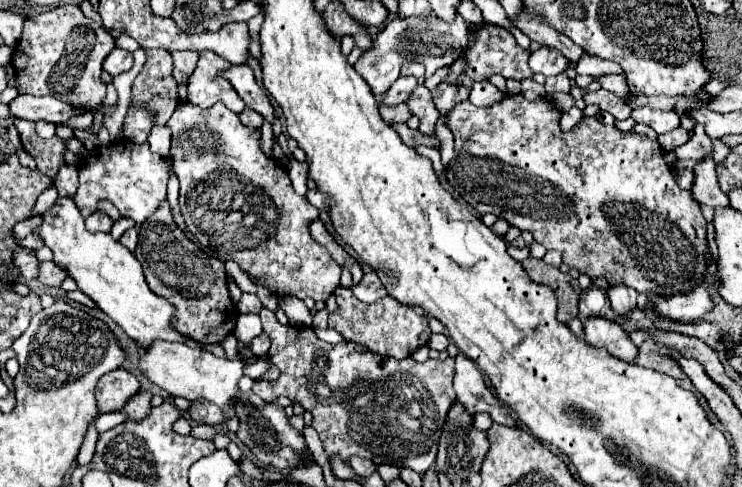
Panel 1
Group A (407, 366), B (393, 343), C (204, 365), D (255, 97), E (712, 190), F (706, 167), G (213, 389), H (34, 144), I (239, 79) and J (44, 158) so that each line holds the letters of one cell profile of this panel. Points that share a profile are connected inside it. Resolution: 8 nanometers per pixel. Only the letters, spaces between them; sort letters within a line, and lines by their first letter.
A
B
C G
D I
E F
H J

